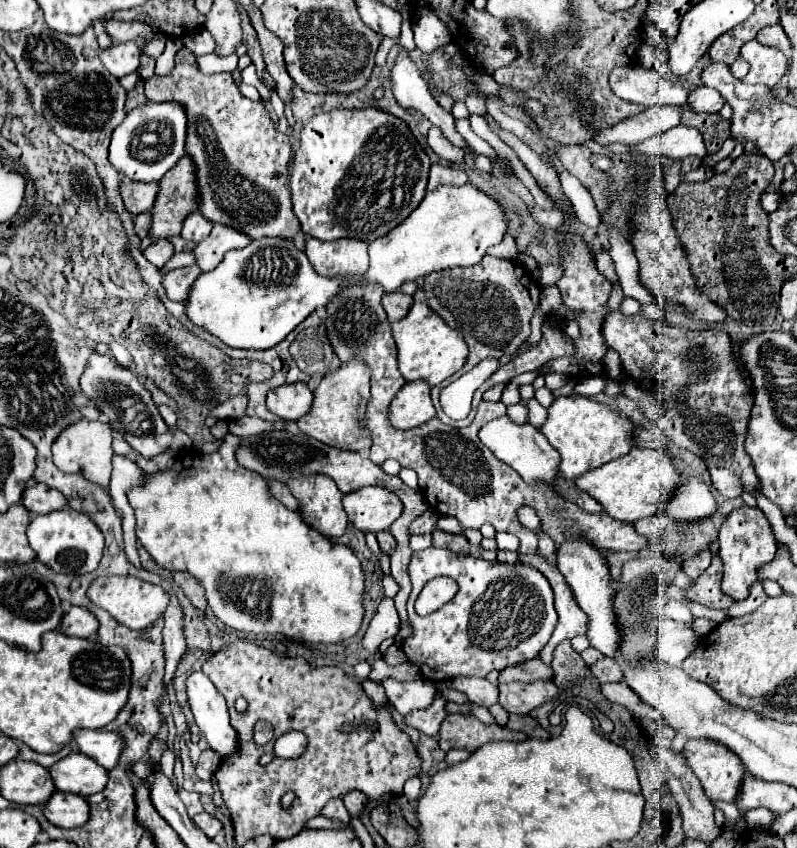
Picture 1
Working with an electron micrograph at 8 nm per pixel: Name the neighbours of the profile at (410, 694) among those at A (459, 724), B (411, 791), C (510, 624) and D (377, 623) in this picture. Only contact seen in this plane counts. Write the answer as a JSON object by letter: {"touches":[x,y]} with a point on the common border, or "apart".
{"A":"apart","B":"apart","C":{"touches":[428,679]},"D":"apart"}

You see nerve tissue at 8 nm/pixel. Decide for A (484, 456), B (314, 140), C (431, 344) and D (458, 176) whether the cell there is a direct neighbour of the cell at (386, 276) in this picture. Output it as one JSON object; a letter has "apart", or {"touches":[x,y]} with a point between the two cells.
{"A":{"touches":[375,284]},"B":{"touches":[402,220]},"C":"apart","D":{"touches":[447,185]}}

